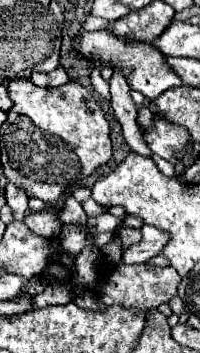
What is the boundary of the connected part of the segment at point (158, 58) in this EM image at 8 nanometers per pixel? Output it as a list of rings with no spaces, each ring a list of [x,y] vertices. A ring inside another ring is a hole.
[[[111,29],[83,31],[83,35],[79,39],[79,53],[89,61],[97,61],[101,65],[109,65],[115,71],[121,71],[121,75],[125,75],[129,87],[135,91],[141,91],[149,99],[155,99],[169,87],[181,85],[179,75],[167,65],[167,57],[157,47],[153,47],[151,43],[121,39],[119,35],[113,35]]]

